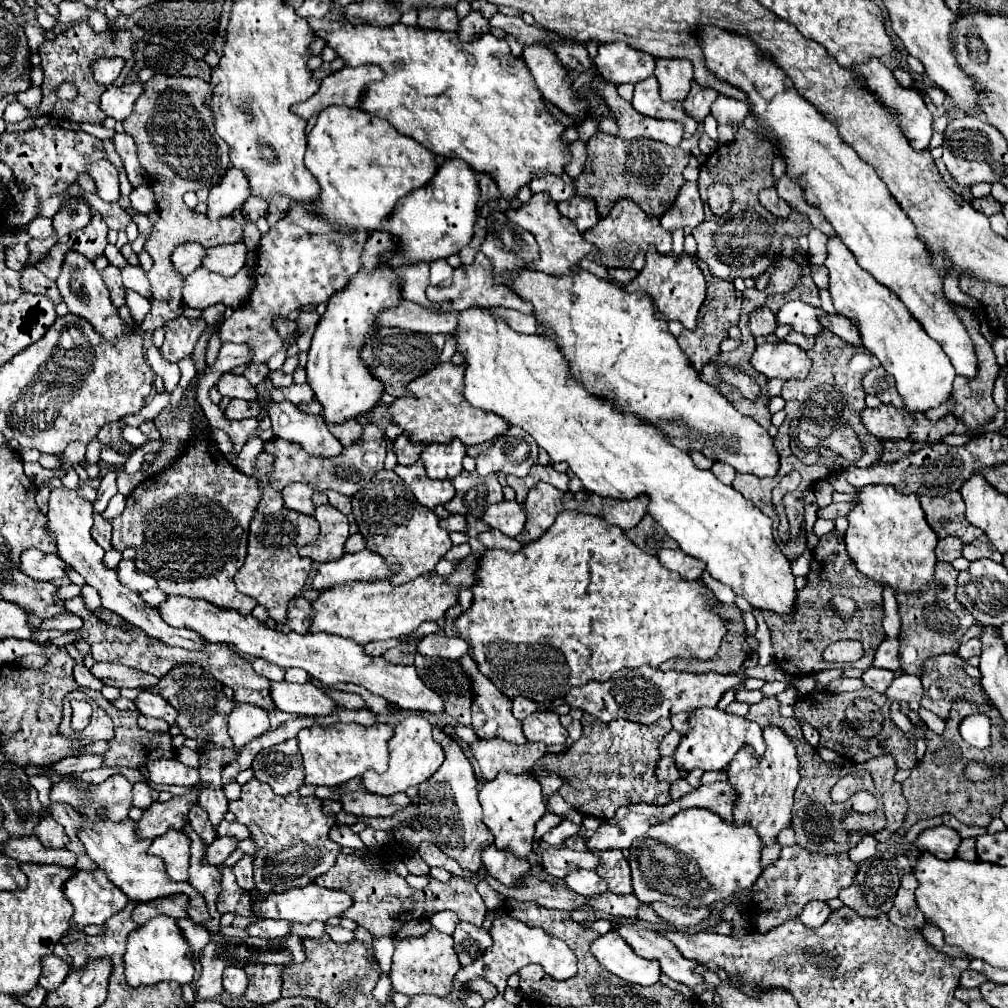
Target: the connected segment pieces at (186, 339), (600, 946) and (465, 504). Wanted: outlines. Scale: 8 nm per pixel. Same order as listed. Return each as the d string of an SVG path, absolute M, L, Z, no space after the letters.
M185 315L167 321L165 329L165 343L161 347L161 353L167 361L177 363L183 357L189 357L193 353L193 347L201 333L205 331L203 319L187 319Z
M615 929L601 935L591 945L591 953L607 971L611 971L613 975L629 983L653 985L659 981L659 975L661 975L659 961L649 961L649 959L639 957L629 947L629 943L623 937L619 937Z
M461 471L451 479L451 483L457 493L449 503L445 503L449 513L481 517L489 505L503 501L503 491L495 473L483 477L479 473Z

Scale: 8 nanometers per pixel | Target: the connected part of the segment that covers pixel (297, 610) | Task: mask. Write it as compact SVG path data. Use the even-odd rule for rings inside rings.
M295 597L289 605L289 621L287 625L291 627L291 631L307 635L311 629L311 621L315 615L315 609L311 609L313 603L305 597Z

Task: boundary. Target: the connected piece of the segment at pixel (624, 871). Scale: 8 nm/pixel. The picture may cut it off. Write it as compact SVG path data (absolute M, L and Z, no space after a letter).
M609 849L607 853L595 853L601 857L601 865L597 873L607 881L609 891L613 893L631 893L631 873L629 873L629 863L625 861L623 853L619 849Z

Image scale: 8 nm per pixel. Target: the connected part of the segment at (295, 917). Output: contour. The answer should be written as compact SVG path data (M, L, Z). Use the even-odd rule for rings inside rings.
M311 883L263 899L257 905L257 911L261 917L269 919L311 923L341 917L351 907L351 901L353 897L347 891L333 891Z

